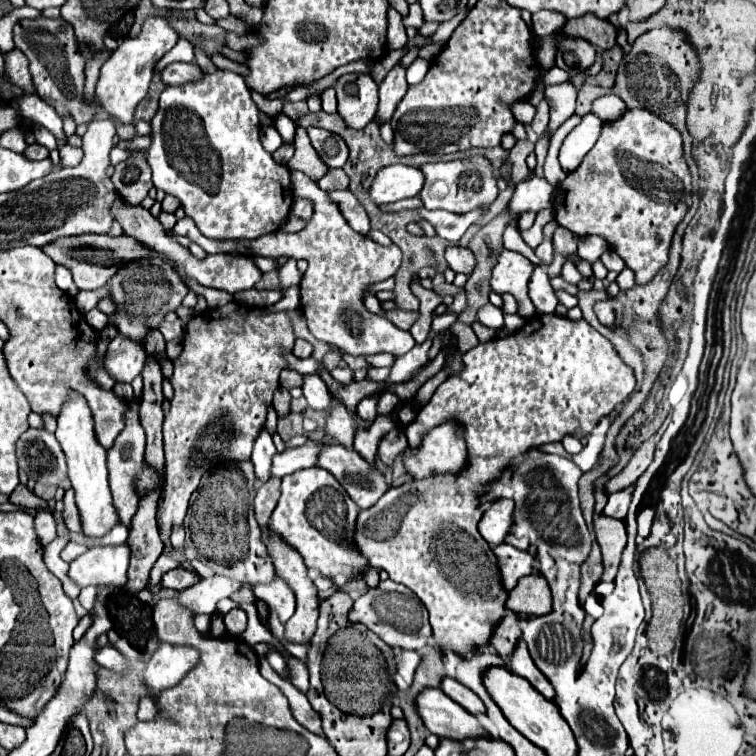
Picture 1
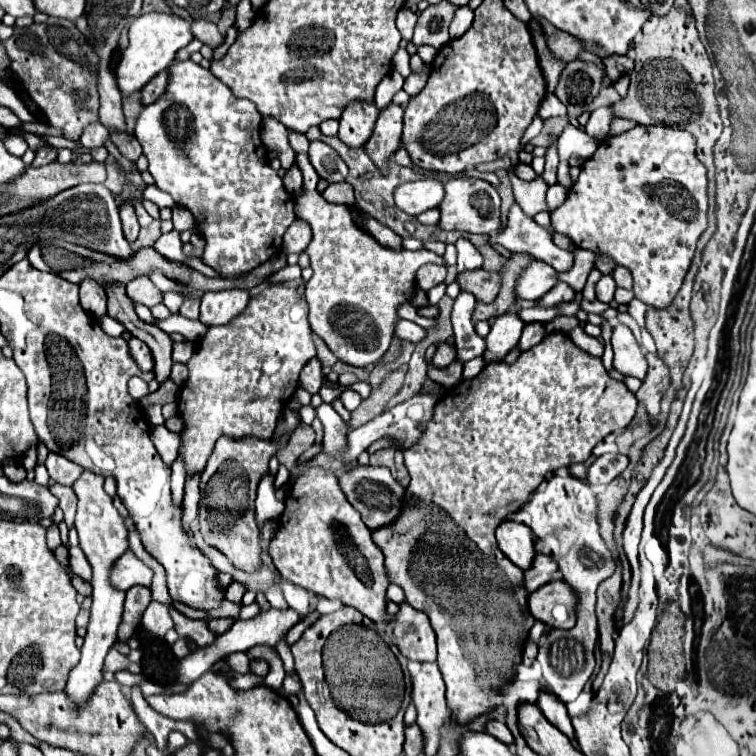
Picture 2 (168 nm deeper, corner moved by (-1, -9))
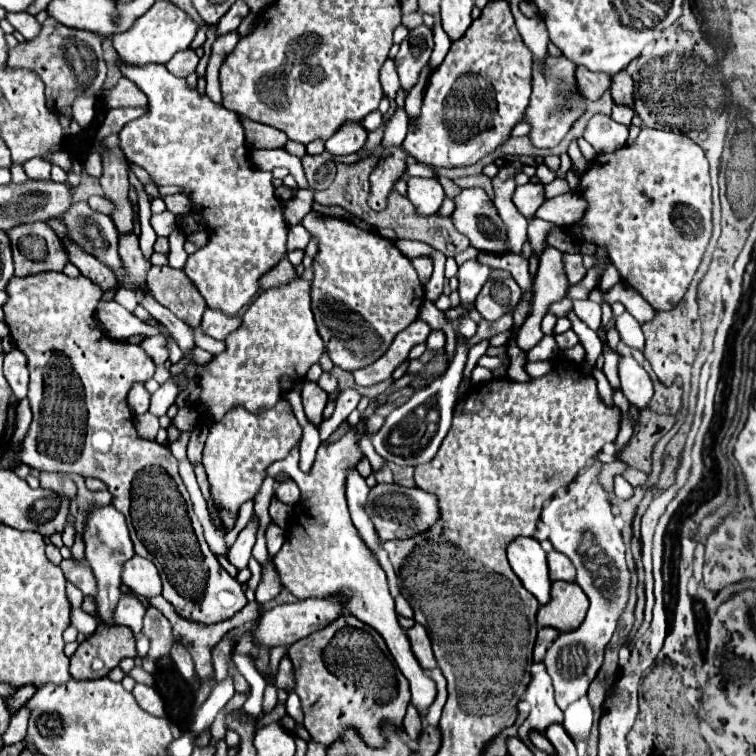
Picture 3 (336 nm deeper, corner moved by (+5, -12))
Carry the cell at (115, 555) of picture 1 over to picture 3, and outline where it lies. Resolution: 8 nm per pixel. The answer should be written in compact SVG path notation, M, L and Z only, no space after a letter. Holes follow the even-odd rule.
M134 556L132 560L128 560L128 564L124 564L122 582L132 592L144 598L158 596L162 592L162 582L160 582L160 574L156 566L142 556Z

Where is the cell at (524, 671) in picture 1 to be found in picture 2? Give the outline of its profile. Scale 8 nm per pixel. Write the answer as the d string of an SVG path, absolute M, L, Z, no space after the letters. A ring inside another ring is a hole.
M540 691L540 697L538 697L538 707L542 709L544 717L554 725L558 727L564 735L568 735L570 739L574 739L574 729L570 725L570 715L568 715L568 709L566 705L552 693L552 691Z

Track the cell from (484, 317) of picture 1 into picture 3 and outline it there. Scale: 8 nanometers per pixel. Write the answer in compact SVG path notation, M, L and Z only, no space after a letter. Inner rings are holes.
M460 316L458 318L458 332L460 336L464 336L466 340L472 338L476 334L476 322L470 316Z

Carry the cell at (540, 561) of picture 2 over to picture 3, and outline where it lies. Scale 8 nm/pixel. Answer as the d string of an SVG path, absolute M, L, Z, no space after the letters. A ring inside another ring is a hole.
M552 550L548 554L548 566L550 566L550 576L552 580L566 580L566 582L574 582L576 578L576 568L570 562L570 558L558 550Z

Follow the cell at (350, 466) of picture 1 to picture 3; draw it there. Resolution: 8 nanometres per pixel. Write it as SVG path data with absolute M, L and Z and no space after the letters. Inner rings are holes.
M376 484L370 490L368 498L368 514L376 524L378 536L382 542L386 540L406 540L430 530L440 520L438 498L420 488L404 488L400 484Z

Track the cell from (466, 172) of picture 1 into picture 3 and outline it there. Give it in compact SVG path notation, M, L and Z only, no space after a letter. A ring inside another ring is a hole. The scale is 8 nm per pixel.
M466 188L454 198L456 210L452 214L458 232L468 236L470 246L478 252L506 254L506 226L500 220L492 200L482 188Z

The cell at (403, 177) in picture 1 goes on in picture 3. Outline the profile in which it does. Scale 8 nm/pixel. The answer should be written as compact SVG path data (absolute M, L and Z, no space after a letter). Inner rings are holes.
M408 178L408 200L416 206L416 212L432 216L442 206L444 190L434 178Z

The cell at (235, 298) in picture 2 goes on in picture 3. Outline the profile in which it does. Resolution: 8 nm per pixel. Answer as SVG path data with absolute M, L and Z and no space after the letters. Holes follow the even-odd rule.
M210 308L204 312L202 318L202 332L214 340L226 340L226 336L230 332L234 332L240 326L240 318L238 316L220 316L220 312L210 312Z

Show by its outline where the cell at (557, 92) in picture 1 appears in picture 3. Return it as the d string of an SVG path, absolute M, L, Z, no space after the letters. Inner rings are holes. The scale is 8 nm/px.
M526 184L526 186L516 186L512 202L516 204L518 212L522 216L534 216L540 204L544 202L544 184Z

